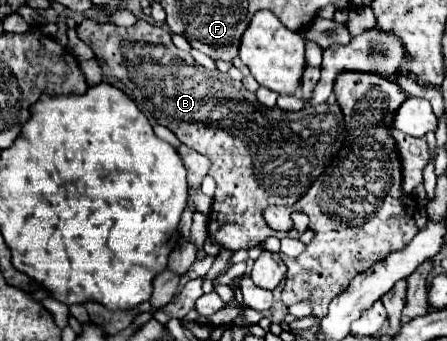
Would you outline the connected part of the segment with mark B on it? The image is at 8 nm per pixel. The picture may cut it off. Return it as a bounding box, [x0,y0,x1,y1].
[77,20,341,250]

